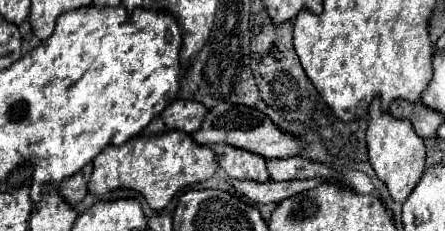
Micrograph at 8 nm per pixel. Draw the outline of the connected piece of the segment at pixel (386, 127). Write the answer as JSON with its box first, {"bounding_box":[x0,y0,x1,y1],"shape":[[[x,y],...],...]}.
{"bounding_box":[365,97,425,203],"shape":[[[375,97],[367,111],[365,141],[367,141],[367,149],[369,149],[369,161],[371,161],[377,177],[387,185],[391,197],[395,201],[403,203],[407,199],[407,195],[413,191],[421,173],[425,171],[423,139],[415,133],[411,123],[407,123],[407,119],[399,119],[399,117],[393,117],[389,111],[383,111],[379,99]]]}

